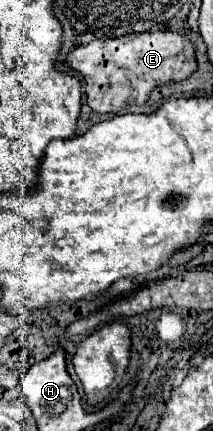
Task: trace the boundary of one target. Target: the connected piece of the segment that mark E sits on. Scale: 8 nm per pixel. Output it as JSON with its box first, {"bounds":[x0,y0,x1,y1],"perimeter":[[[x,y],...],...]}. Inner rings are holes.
{"bounds":[65,29,197,113],"perimeter":[[[169,29],[131,33],[117,39],[93,39],[75,47],[65,63],[81,73],[87,105],[95,113],[117,113],[131,105],[145,105],[155,87],[189,79],[197,71],[195,45],[189,37]]]}

